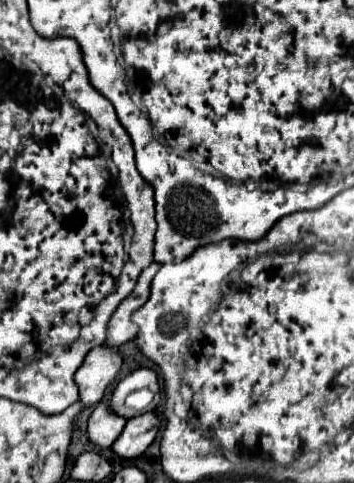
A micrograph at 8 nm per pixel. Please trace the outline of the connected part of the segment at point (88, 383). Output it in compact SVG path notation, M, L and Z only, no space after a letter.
M96 346L86 354L74 376L84 406L96 406L104 398L108 386L112 386L120 374L122 362L120 352L112 346Z

